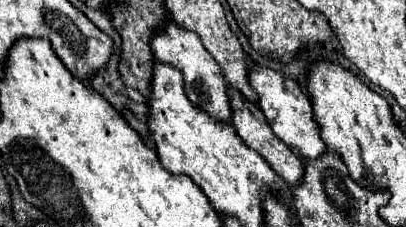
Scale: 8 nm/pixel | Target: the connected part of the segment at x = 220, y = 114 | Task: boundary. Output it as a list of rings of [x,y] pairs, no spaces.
[[[174,21],[166,23],[166,27],[154,37],[154,41],[150,43],[154,49],[154,55],[160,63],[170,65],[174,69],[178,69],[184,77],[184,91],[186,97],[204,113],[208,113],[212,119],[218,119],[220,123],[232,125],[232,107],[230,107],[230,95],[228,95],[228,85],[222,77],[220,65],[214,61],[214,57],[204,49],[204,45],[200,43],[198,35],[192,31],[186,31],[182,27],[178,27]]]

